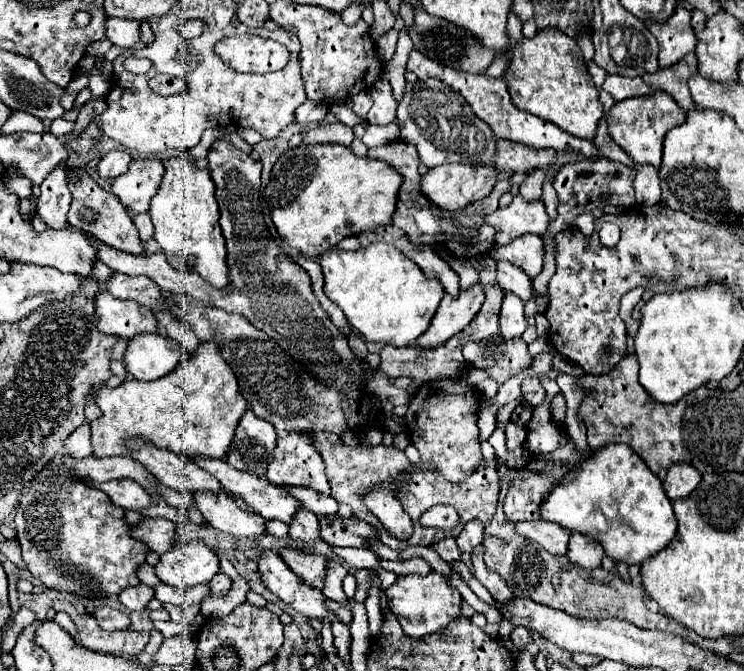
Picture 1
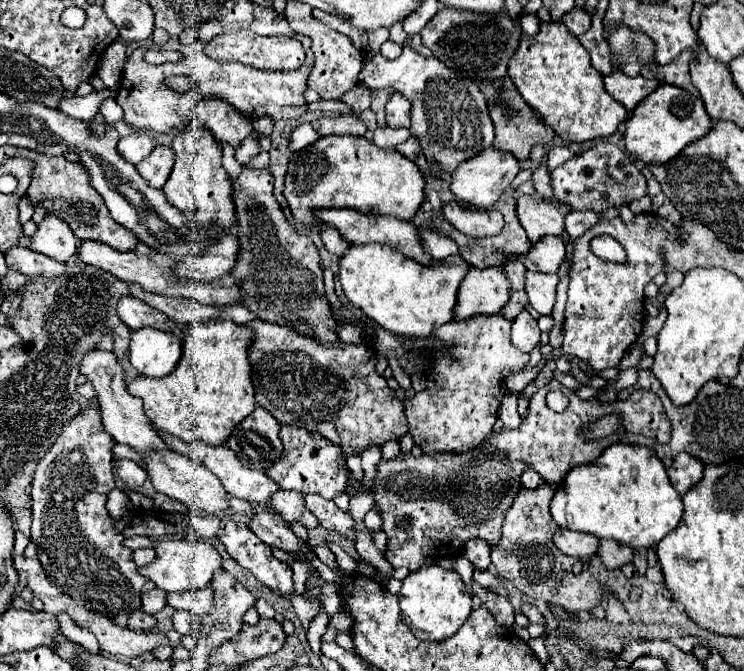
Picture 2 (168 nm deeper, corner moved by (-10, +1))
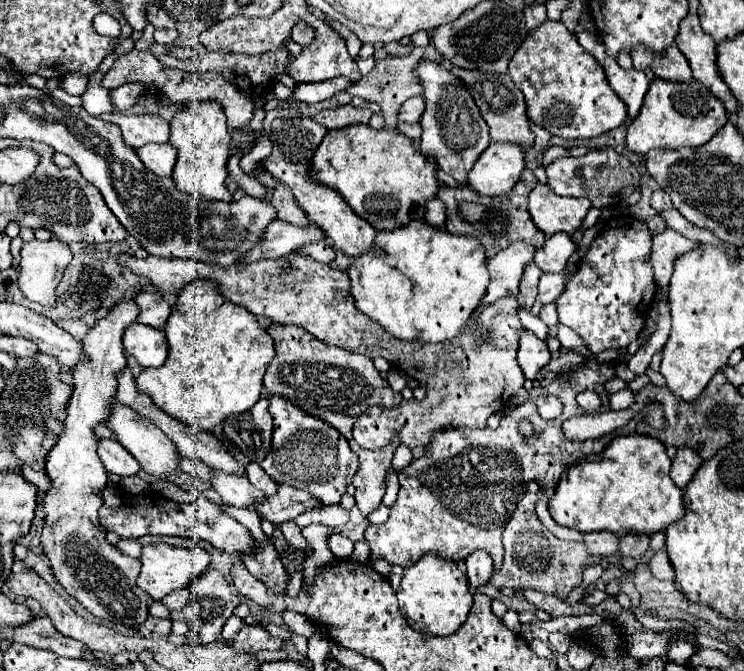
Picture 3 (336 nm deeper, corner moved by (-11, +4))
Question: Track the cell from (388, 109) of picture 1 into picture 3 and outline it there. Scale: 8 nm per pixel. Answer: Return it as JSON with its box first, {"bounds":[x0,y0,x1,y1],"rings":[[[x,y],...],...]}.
{"bounds":[398,95,424,123],"rings":[[[418,95],[418,97],[410,97],[402,107],[400,107],[400,113],[398,113],[398,119],[400,121],[406,121],[406,123],[416,123],[420,121],[422,113],[424,113],[424,97]]]}

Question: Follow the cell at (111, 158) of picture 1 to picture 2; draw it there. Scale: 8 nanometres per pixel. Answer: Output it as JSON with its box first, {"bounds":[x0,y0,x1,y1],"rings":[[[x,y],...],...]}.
{"bounds":[117,132,157,166],"rings":[[[133,132],[129,134],[127,138],[119,140],[117,144],[117,152],[127,158],[133,166],[137,166],[143,158],[147,158],[151,154],[151,150],[155,148],[157,144],[143,132]]]}

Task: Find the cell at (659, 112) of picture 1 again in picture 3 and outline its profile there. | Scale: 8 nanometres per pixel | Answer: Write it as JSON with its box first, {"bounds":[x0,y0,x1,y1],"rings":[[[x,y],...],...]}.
{"bounds":[628,79,728,155],"rings":[[[654,79],[644,97],[640,115],[628,125],[628,149],[638,155],[646,155],[650,149],[680,149],[700,147],[708,143],[716,131],[728,123],[728,113],[720,99],[716,99],[708,87],[698,81],[670,83]]]}

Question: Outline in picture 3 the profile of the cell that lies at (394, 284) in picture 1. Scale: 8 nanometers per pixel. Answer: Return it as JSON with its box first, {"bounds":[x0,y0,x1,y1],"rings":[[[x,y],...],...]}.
{"bounds":[348,219,488,343],"rings":[[[416,219],[416,221],[410,221],[408,225],[396,229],[396,231],[378,231],[376,235],[376,241],[372,245],[372,251],[368,251],[366,255],[360,255],[358,261],[348,269],[348,275],[350,275],[350,295],[354,297],[354,305],[356,309],[360,309],[364,315],[368,315],[372,321],[376,321],[384,331],[392,333],[392,337],[396,339],[404,339],[404,341],[424,341],[424,343],[440,343],[440,341],[448,341],[452,339],[456,333],[460,333],[460,329],[466,325],[468,317],[472,315],[472,311],[480,305],[480,299],[484,297],[486,293],[486,287],[488,287],[488,269],[486,269],[486,253],[484,253],[484,247],[480,245],[480,241],[476,241],[474,237],[460,237],[460,235],[452,235],[448,233],[444,227],[432,227],[428,225],[424,219]]]}

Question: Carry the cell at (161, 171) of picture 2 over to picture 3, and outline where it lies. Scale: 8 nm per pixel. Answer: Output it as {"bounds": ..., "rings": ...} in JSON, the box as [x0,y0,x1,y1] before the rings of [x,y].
{"bounds":[136,143,176,177],"rings":[[[148,143],[140,149],[136,149],[140,161],[156,175],[170,177],[176,163],[176,149],[170,143]]]}

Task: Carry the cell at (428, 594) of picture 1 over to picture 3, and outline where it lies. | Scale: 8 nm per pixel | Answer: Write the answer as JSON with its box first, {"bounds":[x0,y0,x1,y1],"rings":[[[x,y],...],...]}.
{"bounds":[398,551,472,635],"rings":[[[432,551],[420,557],[416,565],[404,569],[402,583],[398,587],[400,609],[410,621],[410,625],[418,631],[430,635],[452,635],[466,621],[468,611],[472,607],[472,595],[468,589],[466,573],[458,567],[456,561]]]}

